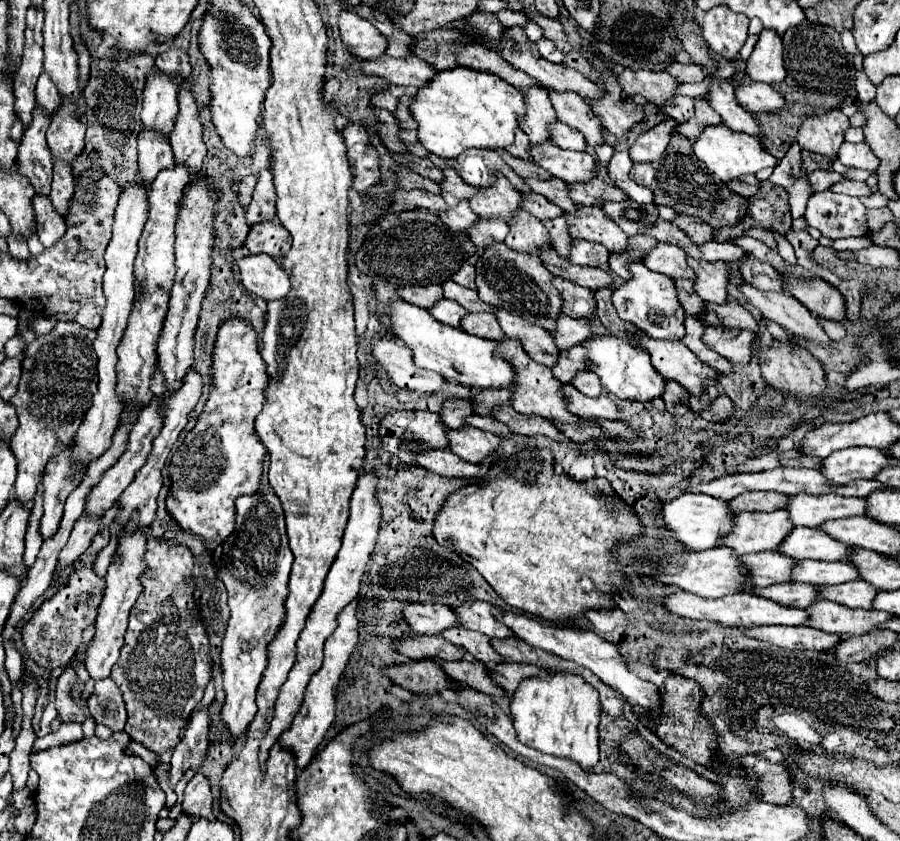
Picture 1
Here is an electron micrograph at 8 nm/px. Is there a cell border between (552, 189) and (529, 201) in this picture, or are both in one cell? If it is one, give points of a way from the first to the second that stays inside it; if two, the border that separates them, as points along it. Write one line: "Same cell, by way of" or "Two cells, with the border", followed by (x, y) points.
Two cells, with the border (530, 191), (544, 196), (549, 202), (561, 208), (564, 212)

